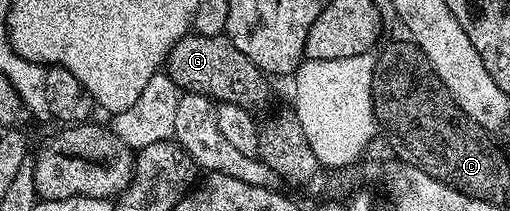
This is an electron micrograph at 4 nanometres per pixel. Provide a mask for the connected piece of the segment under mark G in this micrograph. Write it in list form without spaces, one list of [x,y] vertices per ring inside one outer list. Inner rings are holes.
[[[189,33],[175,43],[166,60],[166,73],[176,87],[186,93],[206,95],[210,99],[240,105],[258,111],[270,99],[269,78],[228,37]]]

